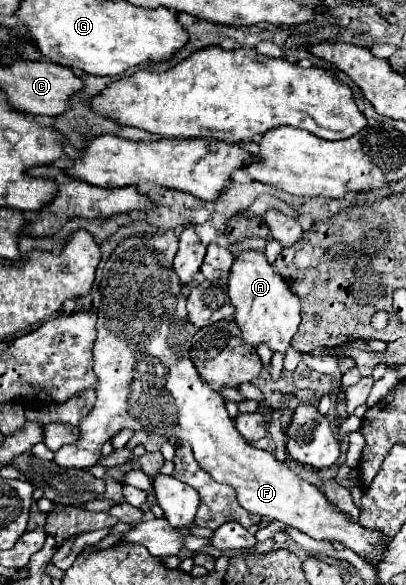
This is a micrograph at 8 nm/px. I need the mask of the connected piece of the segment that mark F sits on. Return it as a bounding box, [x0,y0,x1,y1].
[55,231,389,569]

